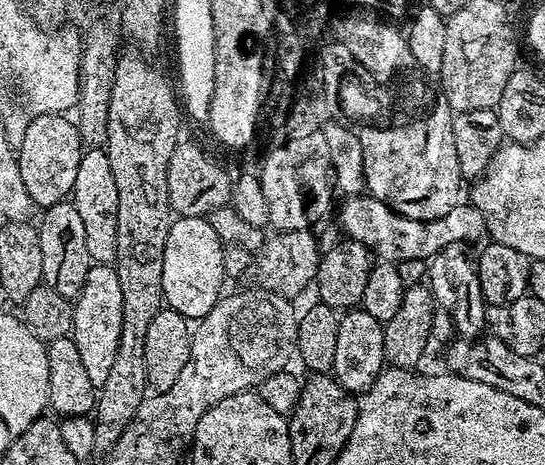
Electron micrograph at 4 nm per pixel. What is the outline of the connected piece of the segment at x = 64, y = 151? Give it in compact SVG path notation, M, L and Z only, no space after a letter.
M43 114L32 119L26 136L16 150L18 168L22 172L22 184L30 192L33 207L47 208L65 201L74 188L78 176L78 164L86 147L80 139L75 121L64 114Z

